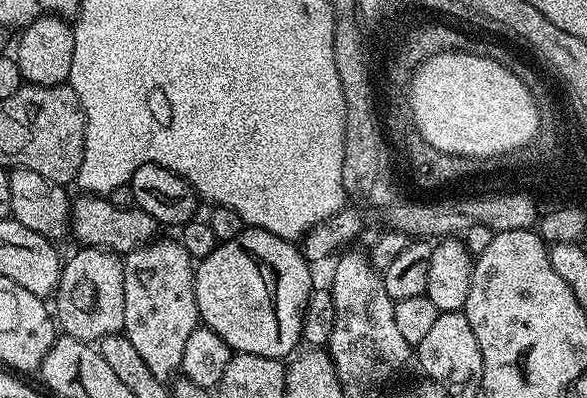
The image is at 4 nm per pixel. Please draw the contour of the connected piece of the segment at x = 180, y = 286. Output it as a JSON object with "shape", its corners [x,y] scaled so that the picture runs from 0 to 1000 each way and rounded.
{"shape":[[[278,595],[221,628],[210,648],[213,804],[208,837],[216,842],[220,864],[233,874],[240,905],[254,920],[254,935],[284,955],[307,927],[315,862],[329,844],[342,802],[332,741],[334,661],[303,603]]]}

